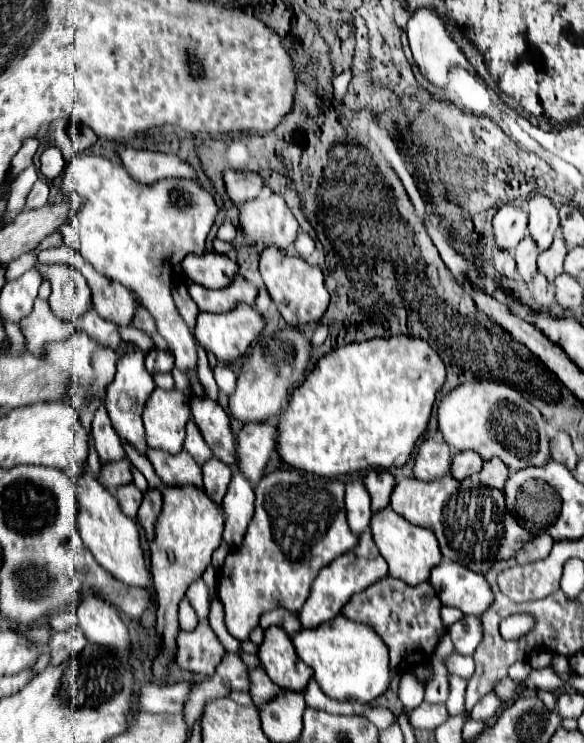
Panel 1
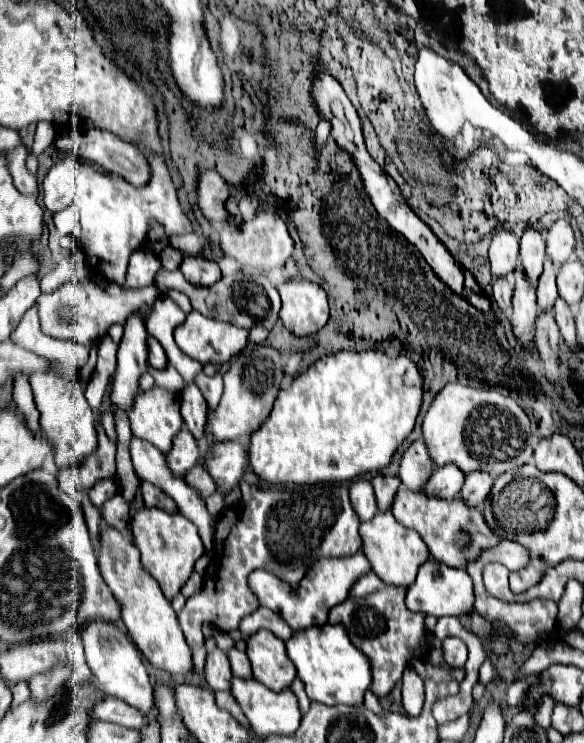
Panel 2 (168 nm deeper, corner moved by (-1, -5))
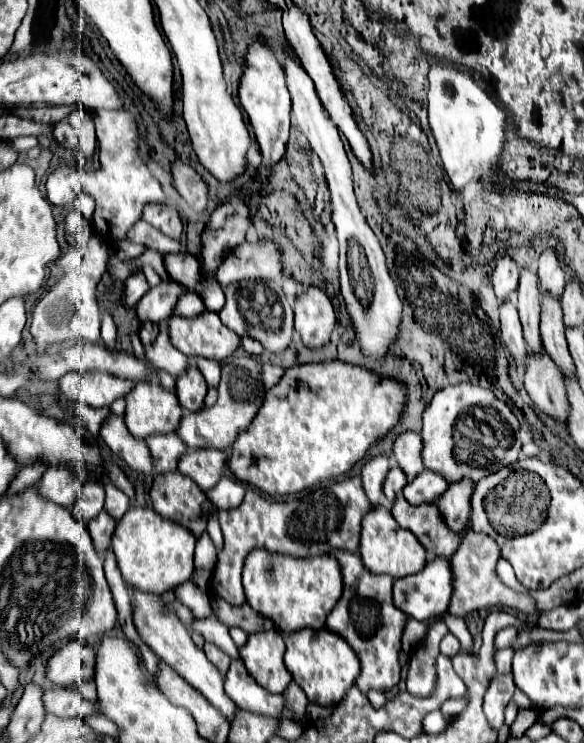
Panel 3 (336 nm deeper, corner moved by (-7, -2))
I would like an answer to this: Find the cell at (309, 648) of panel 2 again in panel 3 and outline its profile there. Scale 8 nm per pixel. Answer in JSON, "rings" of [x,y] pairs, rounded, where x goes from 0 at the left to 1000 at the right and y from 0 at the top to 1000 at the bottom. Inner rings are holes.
{"rings":[[[512,847],[505,852],[495,852],[488,865],[488,895],[498,903],[509,922],[526,933],[529,943],[546,952],[580,949],[594,927],[608,922],[608,911],[615,911],[618,903],[615,884],[601,873],[601,868],[594,868],[587,857],[567,852],[563,847]]]}

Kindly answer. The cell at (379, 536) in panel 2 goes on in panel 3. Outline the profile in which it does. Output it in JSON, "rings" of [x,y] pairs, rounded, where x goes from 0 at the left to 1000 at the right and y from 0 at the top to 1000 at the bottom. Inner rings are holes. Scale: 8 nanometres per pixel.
{"rings":[[[656,680],[639,682],[622,696],[622,712],[618,712],[618,731],[615,744],[622,752],[622,760],[635,771],[659,771],[670,777],[697,777],[704,771],[717,771],[728,760],[728,739],[711,728],[711,720],[697,712],[683,712],[676,707],[676,699],[670,696],[670,688]]]}

